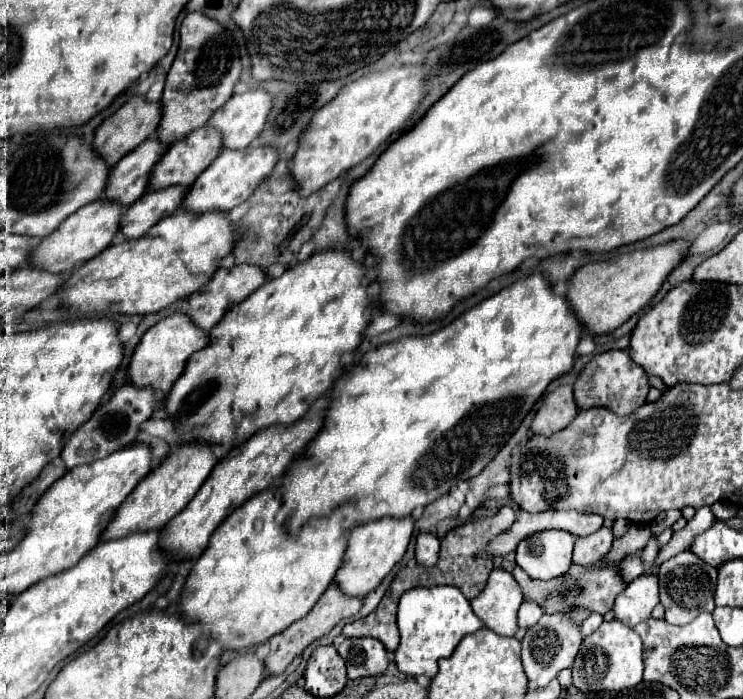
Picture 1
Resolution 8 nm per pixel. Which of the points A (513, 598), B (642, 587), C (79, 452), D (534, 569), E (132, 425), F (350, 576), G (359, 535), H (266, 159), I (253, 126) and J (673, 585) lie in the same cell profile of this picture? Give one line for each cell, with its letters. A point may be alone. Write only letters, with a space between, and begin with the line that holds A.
A
B
C E
D
F G
H
I
J

